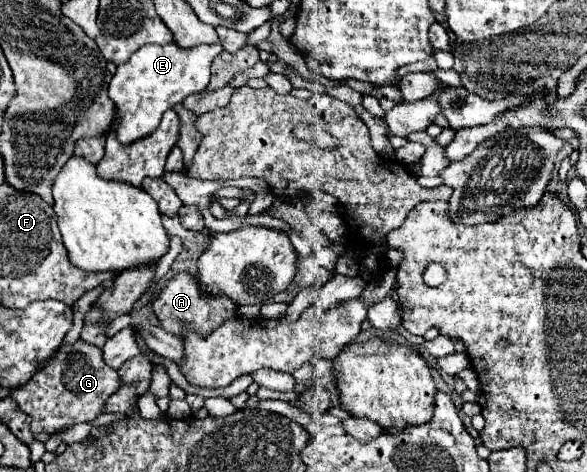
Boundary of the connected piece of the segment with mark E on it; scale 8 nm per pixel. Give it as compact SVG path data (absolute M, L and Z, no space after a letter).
M174 41L168 45L146 45L136 49L132 57L118 67L108 85L108 95L116 103L116 117L120 117L120 127L116 129L120 143L130 143L150 135L160 125L166 109L182 103L186 95L206 89L212 77L212 61L222 51L222 41L190 49L174 45Z

